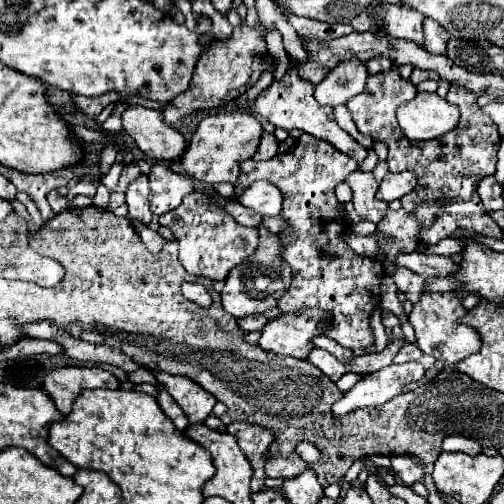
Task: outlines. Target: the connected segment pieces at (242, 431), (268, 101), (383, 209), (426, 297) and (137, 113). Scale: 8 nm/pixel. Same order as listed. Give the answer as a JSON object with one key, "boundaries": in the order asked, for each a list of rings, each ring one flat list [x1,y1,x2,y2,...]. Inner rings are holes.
{"boundaries":[[[235,422,227,426,227,432,233,434,237,438,237,444,241,448,241,452,245,454,245,458,251,462,255,474,251,480,251,492,259,492,265,484,265,456,269,452,269,446,273,444,271,432,267,432,267,428,259,428,257,424,249,424,249,422]],[[289,68,289,72,283,76,283,80,273,82,267,90,263,90,257,96,257,100,251,102,251,108,257,114,265,116,273,126,279,126,279,128,285,128,285,130,297,128,301,132,307,132,307,134,319,139,322,138,333,144,337,150,353,156,357,162,363,162,363,158,367,156,367,150,337,124,334,119,333,108,317,104,317,100,313,96,313,84,307,84,305,80,301,80,297,76,295,68]],[[355,172,355,174,349,174,345,182,353,190,353,206,355,206,355,212,359,214,359,218,379,224,385,218,389,206,387,206,387,202,375,198,379,184,375,182,373,174,371,172,369,174]],[[429,292,429,294,421,294,421,300,417,304,413,304,411,314,407,316,411,326,415,328,415,336,417,336,417,346,425,352,435,356,437,360,441,360,443,364,457,364,463,358,479,352,479,344,481,338,479,334,467,326,461,324,459,320,463,320,463,316,467,314,467,308,461,304,461,298,455,296,455,292]],[[129,106,123,114,123,130,133,138,139,150,155,162,169,162,183,154,185,138,163,122,159,110]]]}

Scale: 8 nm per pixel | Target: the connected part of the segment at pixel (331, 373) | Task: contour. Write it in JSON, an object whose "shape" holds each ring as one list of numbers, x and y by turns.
{"shape":[[319,348,311,350,309,356,307,356,307,360,311,364,315,364,323,374,327,374,333,382,337,382,345,374,345,366,337,358,333,358,329,352,323,352]]}

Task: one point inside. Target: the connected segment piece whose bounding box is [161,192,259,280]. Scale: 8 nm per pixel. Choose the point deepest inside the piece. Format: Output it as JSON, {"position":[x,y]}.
{"position":[211,243]}

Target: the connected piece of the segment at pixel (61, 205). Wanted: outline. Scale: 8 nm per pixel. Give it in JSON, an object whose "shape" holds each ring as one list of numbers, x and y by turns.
{"shape":[[51,190,51,192,47,194,47,200,49,200,49,204,51,204,51,208,53,208,53,212,55,212,55,214,59,214,59,212,63,212,63,210,67,210,67,208,69,208,67,198,65,198,65,196,61,196,57,190]]}

